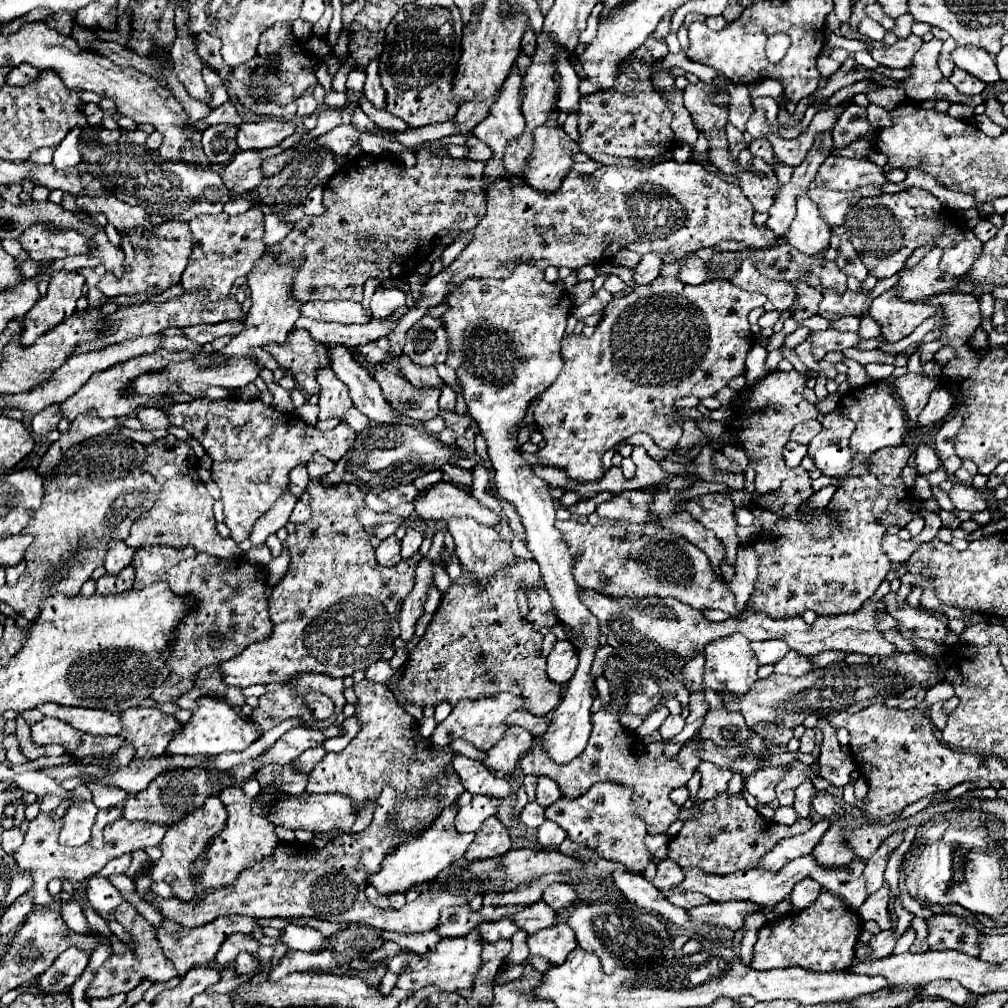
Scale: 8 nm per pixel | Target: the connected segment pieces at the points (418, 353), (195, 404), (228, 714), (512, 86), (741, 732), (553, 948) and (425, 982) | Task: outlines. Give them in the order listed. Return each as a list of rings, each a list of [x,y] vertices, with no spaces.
[[[424,315],[406,333],[404,353],[418,365],[444,363],[448,357],[448,341],[440,319]]]
[[[236,397],[218,399],[218,401],[194,399],[192,403],[170,403],[162,411],[168,415],[172,425],[180,425],[190,435],[194,435],[204,445],[206,453],[212,457],[214,481],[220,487],[222,503],[224,503],[224,523],[230,529],[230,533],[232,533],[230,537],[236,543],[248,539],[256,519],[262,513],[266,513],[266,509],[270,509],[270,505],[288,489],[288,473],[292,467],[296,467],[300,463],[306,465],[308,459],[312,457],[312,453],[316,453],[316,451],[336,463],[336,461],[340,461],[340,457],[348,451],[348,447],[356,439],[356,433],[344,421],[330,431],[320,431],[320,429],[304,423],[302,419],[298,419],[294,413],[282,413],[270,405],[264,405],[260,399],[252,399],[252,401],[242,401]]]
[[[200,697],[200,707],[192,713],[192,719],[184,723],[182,733],[174,737],[174,741],[170,741],[166,751],[176,755],[198,755],[198,753],[220,755],[224,751],[244,751],[258,737],[260,731],[252,723],[244,721],[240,713],[234,707],[230,707],[226,701],[216,697]]]
[[[512,67],[512,73],[508,75],[508,79],[504,81],[504,85],[502,85],[502,91],[500,91],[500,97],[496,99],[496,103],[490,107],[490,113],[488,113],[488,117],[480,123],[480,125],[476,125],[474,127],[474,135],[480,139],[480,141],[484,141],[490,149],[494,149],[494,159],[490,159],[486,163],[486,169],[484,171],[484,185],[485,192],[487,192],[488,187],[502,179],[501,175],[504,171],[503,164],[503,154],[506,149],[506,145],[508,145],[508,141],[512,139],[512,137],[518,137],[520,133],[522,133],[522,129],[524,129],[524,117],[522,117],[522,111],[520,111],[520,91],[522,91],[522,73],[518,71],[518,67]]]
[[[712,689],[704,691],[704,697],[710,705],[710,711],[704,717],[704,725],[700,729],[702,739],[714,741],[718,747],[728,747],[734,741],[748,739],[752,735],[750,727],[744,723],[742,713],[728,711],[722,705],[722,699]]]
[[[556,923],[552,927],[540,929],[538,933],[528,935],[528,947],[532,955],[540,955],[550,959],[554,965],[562,965],[568,953],[576,947],[574,931],[564,923]]]
[[[470,931],[468,935],[458,937],[458,939],[440,939],[436,949],[432,949],[432,951],[428,951],[424,955],[424,959],[428,961],[426,969],[398,975],[396,987],[398,989],[406,989],[406,991],[418,991],[422,987],[436,985],[440,991],[448,991],[448,993],[450,991],[458,991],[458,989],[470,989],[472,987],[472,979],[474,979],[474,975],[478,973],[478,969],[482,965],[480,951],[482,951],[482,939],[474,931]]]

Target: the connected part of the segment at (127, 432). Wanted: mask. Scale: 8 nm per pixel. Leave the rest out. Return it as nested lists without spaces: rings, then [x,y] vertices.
[[[122,427],[120,429],[120,433],[125,436],[128,436],[131,441],[140,442],[143,445],[149,445],[150,443],[153,443],[155,441],[155,438],[152,433],[146,430],[137,431]]]

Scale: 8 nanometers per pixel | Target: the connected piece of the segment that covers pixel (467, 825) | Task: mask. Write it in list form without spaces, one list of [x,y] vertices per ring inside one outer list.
[[[474,795],[472,803],[462,807],[456,815],[456,829],[460,833],[474,833],[476,829],[480,829],[480,825],[498,813],[498,805],[500,805],[500,799],[494,799],[494,797],[484,797],[484,795]]]

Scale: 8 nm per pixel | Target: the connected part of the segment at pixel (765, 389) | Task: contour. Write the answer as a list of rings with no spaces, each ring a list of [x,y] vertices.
[[[772,371],[764,379],[760,379],[756,385],[746,385],[740,393],[736,393],[734,401],[728,405],[732,409],[732,417],[726,423],[728,433],[736,439],[736,445],[742,443],[742,447],[752,453],[754,459],[754,471],[756,471],[756,491],[754,491],[754,503],[756,507],[768,509],[776,513],[778,517],[798,519],[812,525],[812,531],[816,535],[816,541],[822,541],[830,537],[830,527],[836,523],[834,517],[830,517],[826,507],[812,509],[812,515],[800,515],[800,507],[810,499],[814,493],[812,479],[804,467],[788,467],[782,457],[784,445],[790,441],[790,431],[796,423],[816,419],[818,409],[810,405],[804,397],[806,379],[798,371]]]

